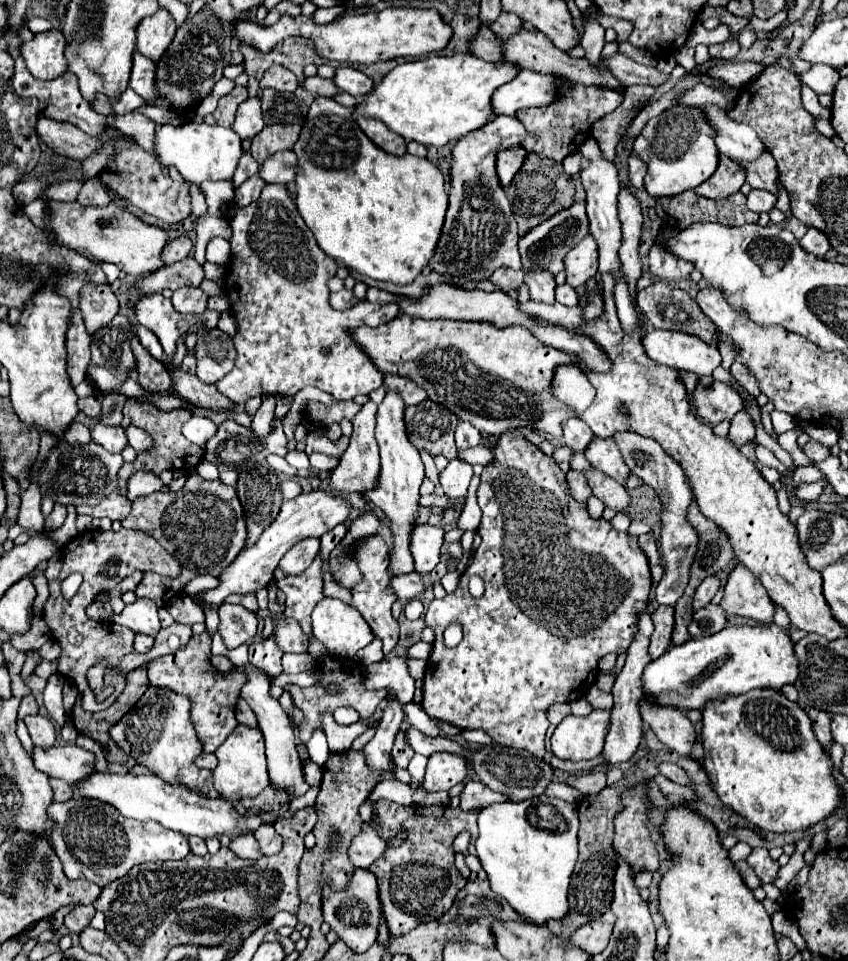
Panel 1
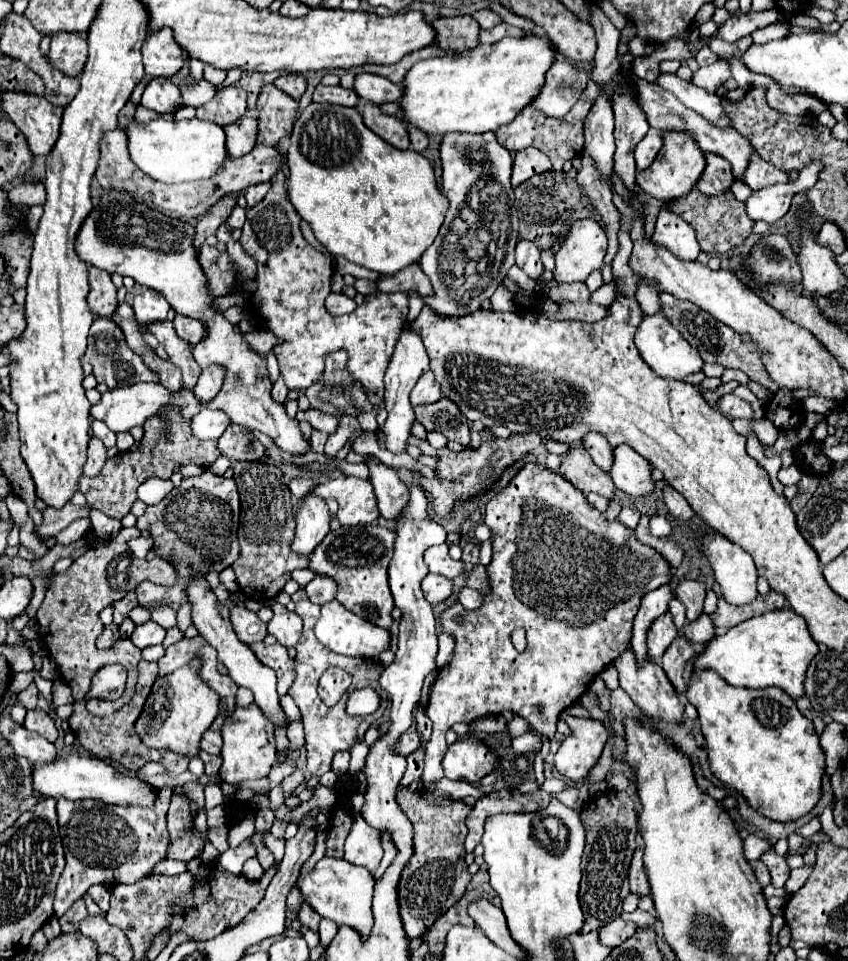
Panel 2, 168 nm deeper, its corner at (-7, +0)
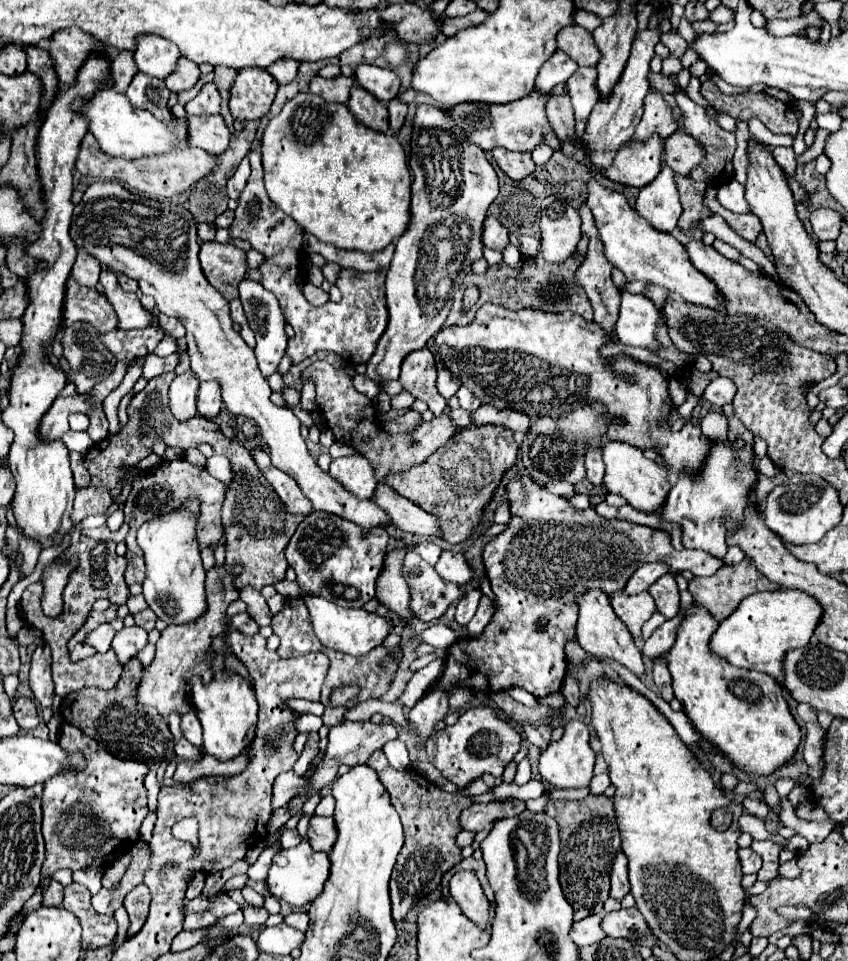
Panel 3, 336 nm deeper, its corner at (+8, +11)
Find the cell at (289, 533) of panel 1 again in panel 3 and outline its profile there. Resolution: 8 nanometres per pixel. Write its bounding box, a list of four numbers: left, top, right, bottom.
[330,456,376,500]

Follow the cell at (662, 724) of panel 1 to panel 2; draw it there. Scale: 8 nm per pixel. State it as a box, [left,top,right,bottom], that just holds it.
[611,647,683,721]

